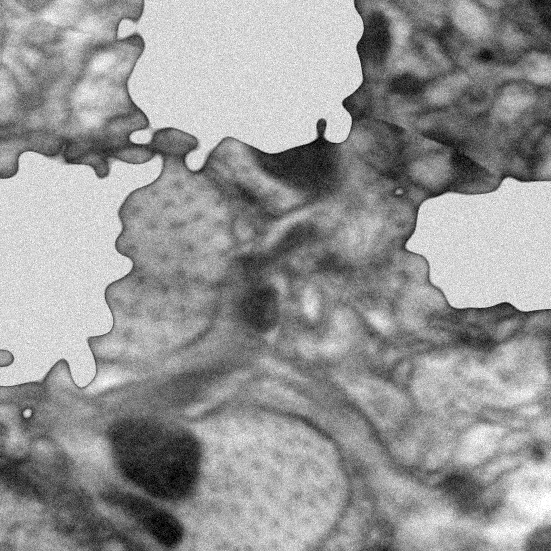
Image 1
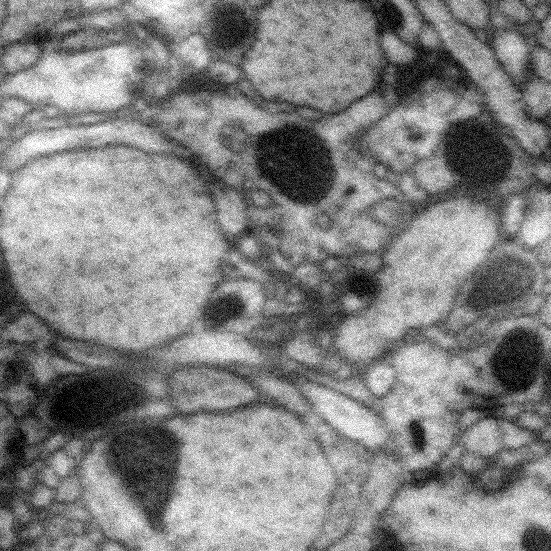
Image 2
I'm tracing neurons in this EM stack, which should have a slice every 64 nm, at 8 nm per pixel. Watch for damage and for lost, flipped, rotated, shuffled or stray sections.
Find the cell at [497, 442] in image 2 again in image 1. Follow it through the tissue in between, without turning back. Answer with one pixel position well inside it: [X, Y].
[479, 445]

